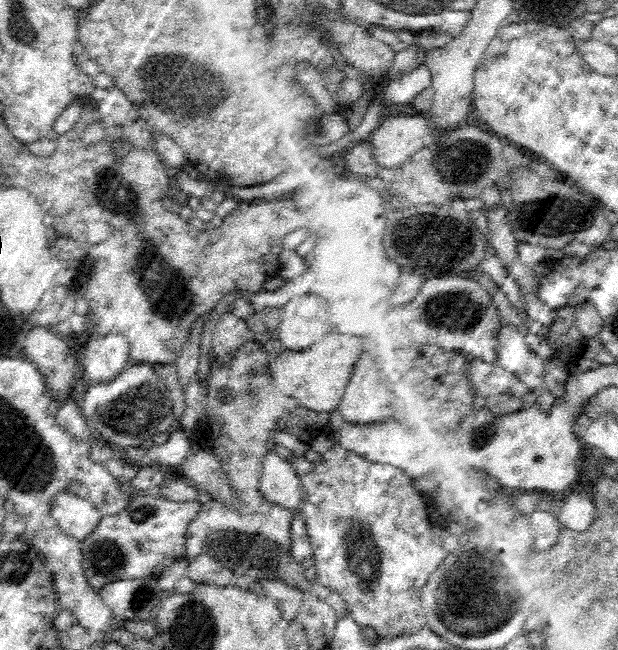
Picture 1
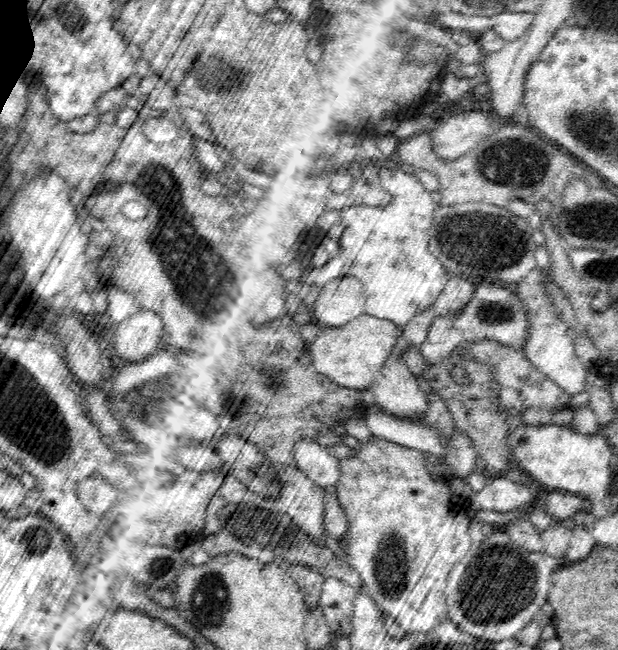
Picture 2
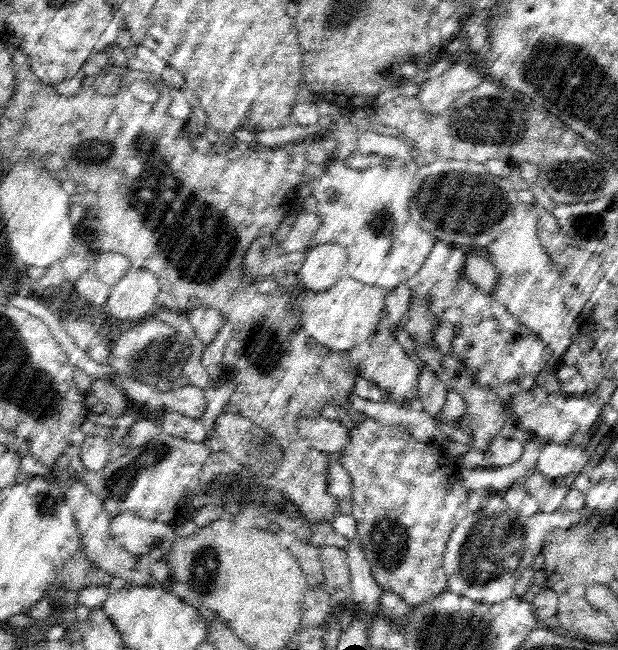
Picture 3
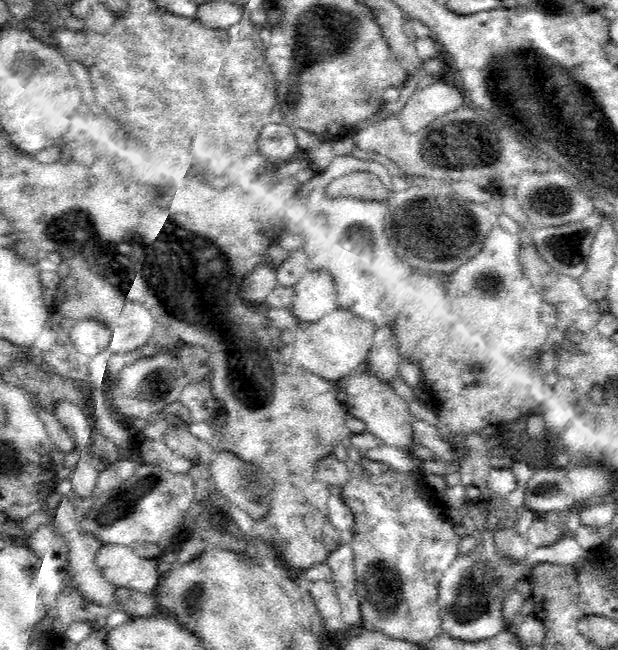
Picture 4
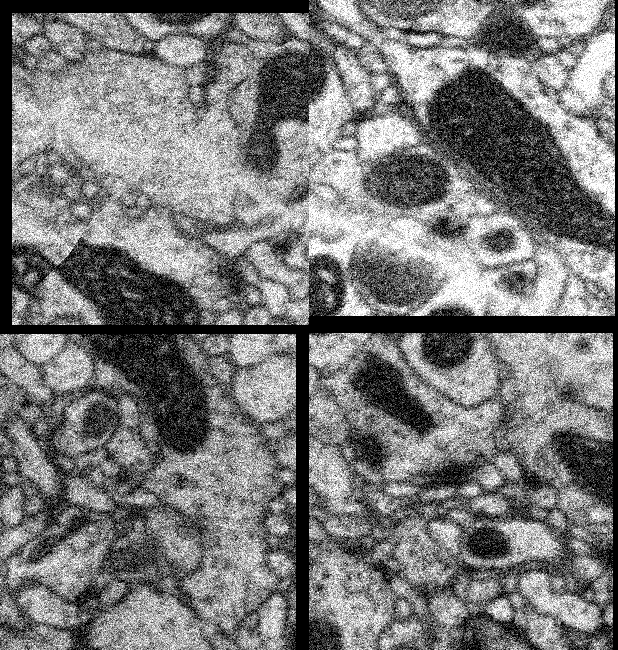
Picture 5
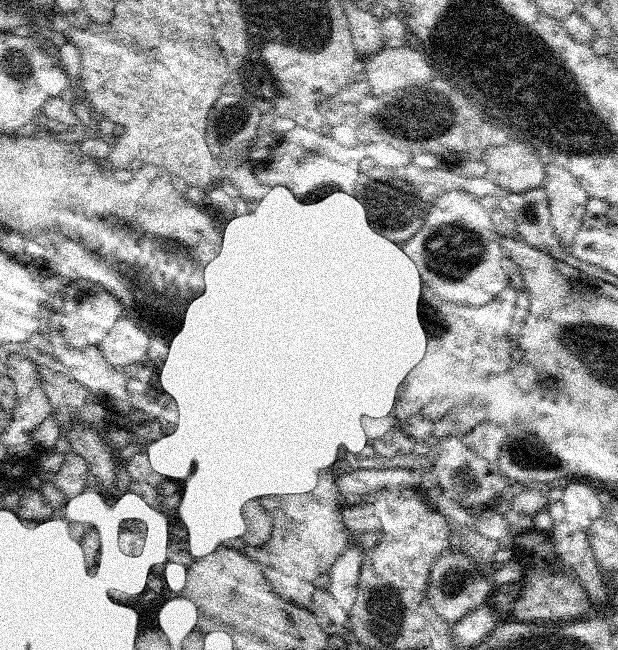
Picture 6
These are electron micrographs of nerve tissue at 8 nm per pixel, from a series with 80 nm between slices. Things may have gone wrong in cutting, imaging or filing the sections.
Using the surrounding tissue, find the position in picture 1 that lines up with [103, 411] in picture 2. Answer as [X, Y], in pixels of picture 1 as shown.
[79, 430]

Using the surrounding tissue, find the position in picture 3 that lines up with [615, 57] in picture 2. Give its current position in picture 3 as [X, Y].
[587, 11]

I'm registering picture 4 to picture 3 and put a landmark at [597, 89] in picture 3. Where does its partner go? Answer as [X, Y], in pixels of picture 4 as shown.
[572, 113]

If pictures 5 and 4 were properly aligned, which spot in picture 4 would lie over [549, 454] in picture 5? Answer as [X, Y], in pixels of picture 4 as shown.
[595, 389]

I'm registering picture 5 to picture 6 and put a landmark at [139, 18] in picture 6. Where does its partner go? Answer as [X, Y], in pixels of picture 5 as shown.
[112, 71]

